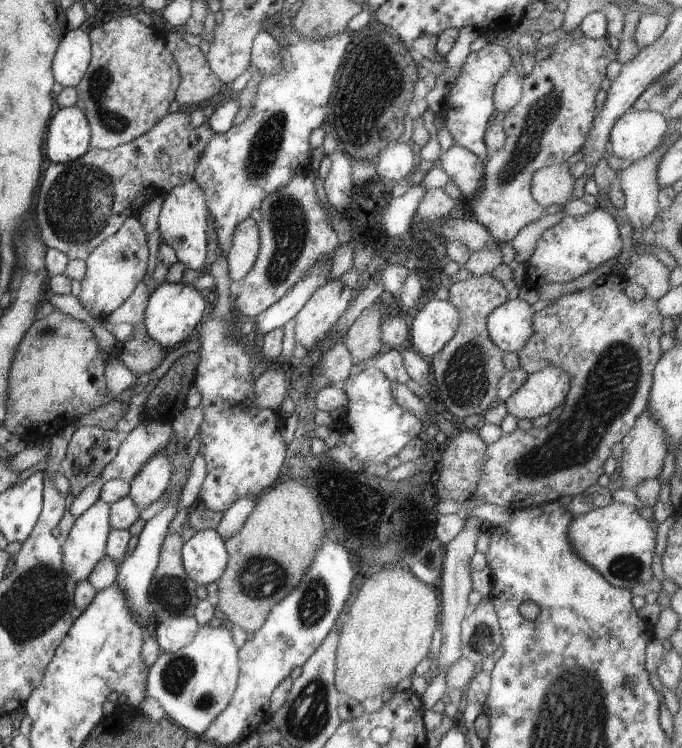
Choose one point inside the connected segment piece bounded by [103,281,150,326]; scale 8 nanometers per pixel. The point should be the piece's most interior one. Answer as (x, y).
(132, 310)

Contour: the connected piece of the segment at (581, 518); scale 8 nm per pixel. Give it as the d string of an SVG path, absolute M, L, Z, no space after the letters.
M615 501L602 508L575 515L567 526L567 540L571 542L573 552L614 587L629 590L651 578L655 528L653 522L643 518L634 505Z

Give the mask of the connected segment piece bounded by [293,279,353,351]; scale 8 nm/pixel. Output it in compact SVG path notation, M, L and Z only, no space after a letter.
M339 280L322 284L294 316L294 340L309 351L345 312L353 294Z

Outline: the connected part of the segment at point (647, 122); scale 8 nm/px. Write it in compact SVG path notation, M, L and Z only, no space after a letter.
M627 109L608 134L612 155L625 165L643 158L661 143L665 128L665 114Z

